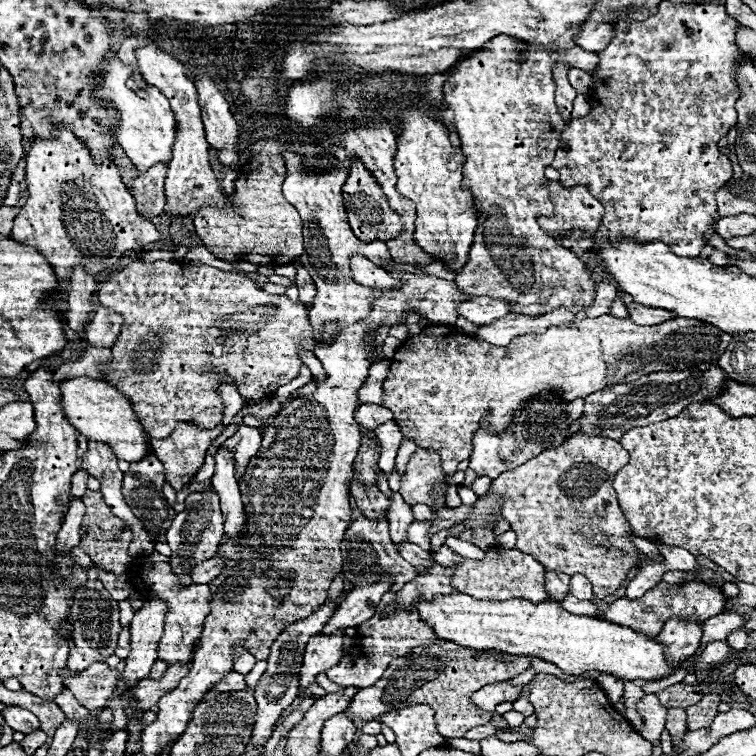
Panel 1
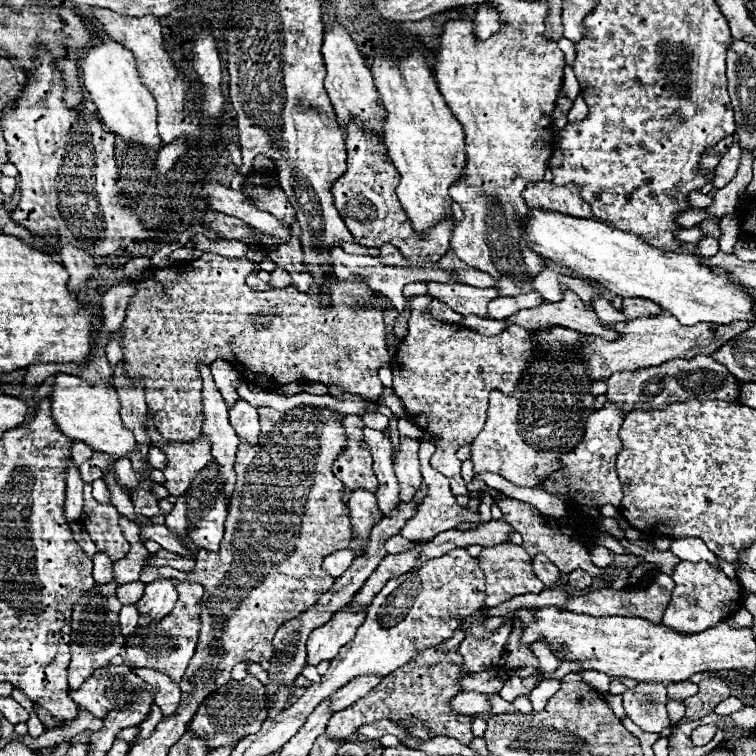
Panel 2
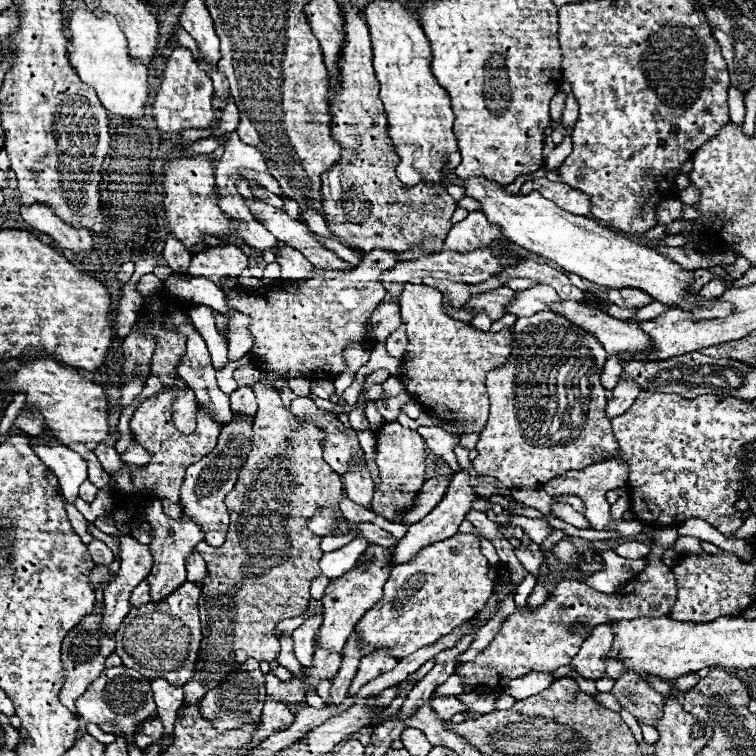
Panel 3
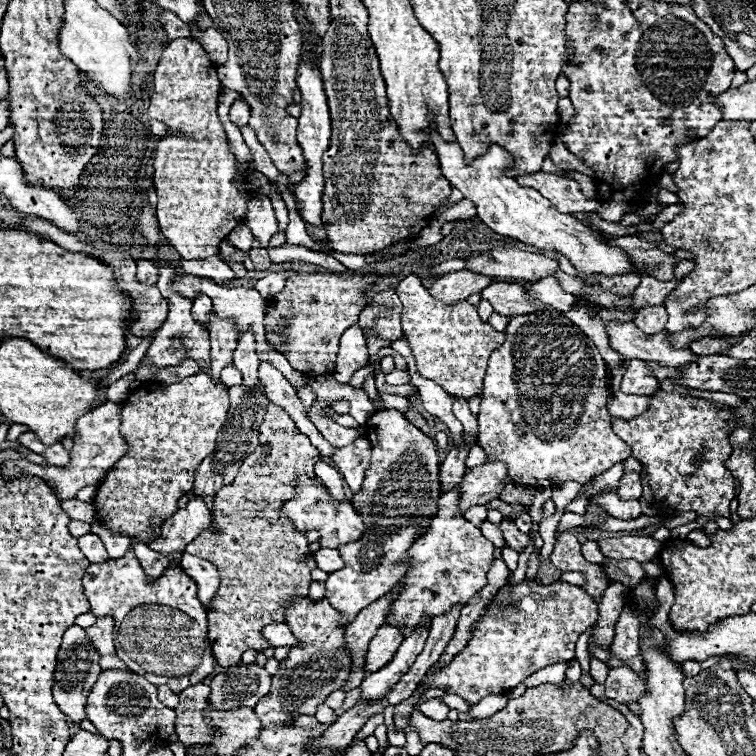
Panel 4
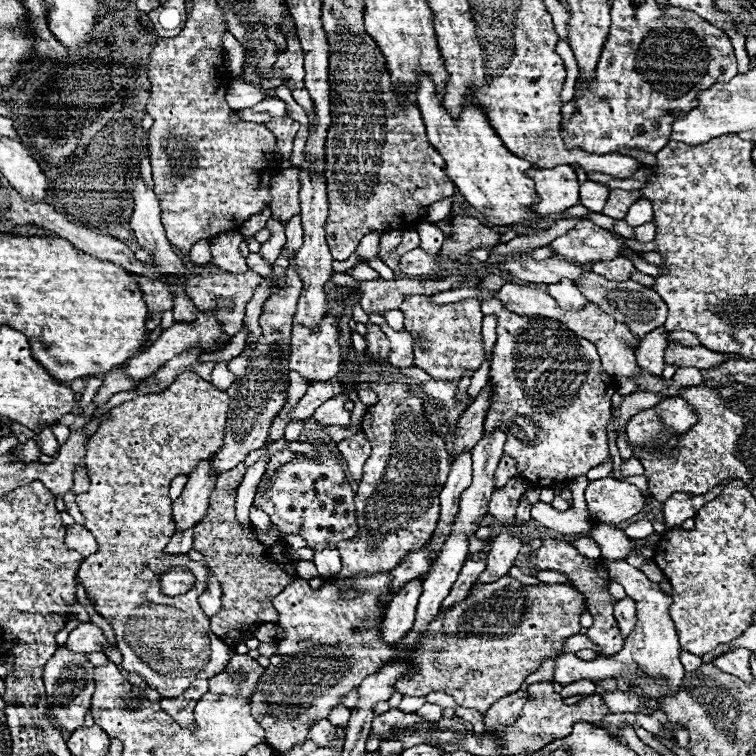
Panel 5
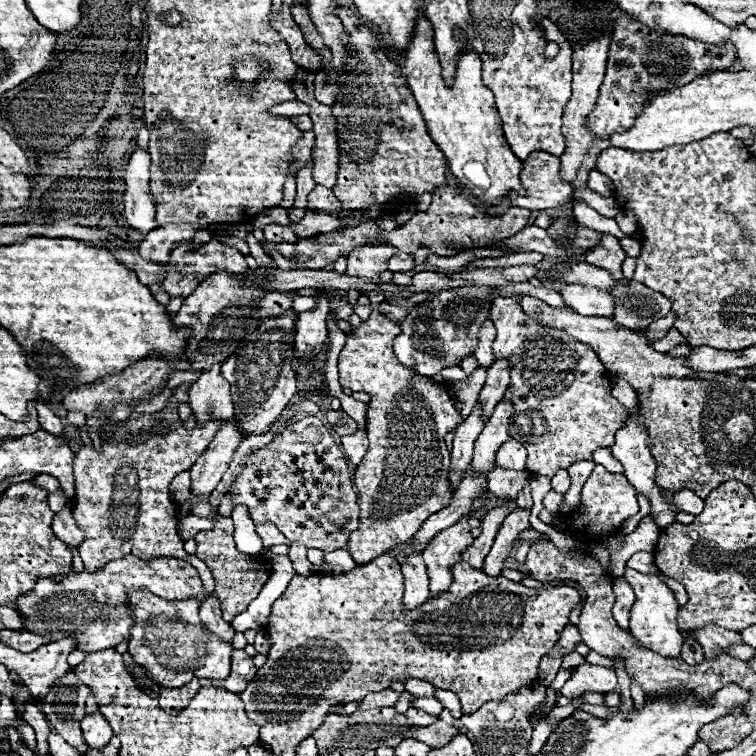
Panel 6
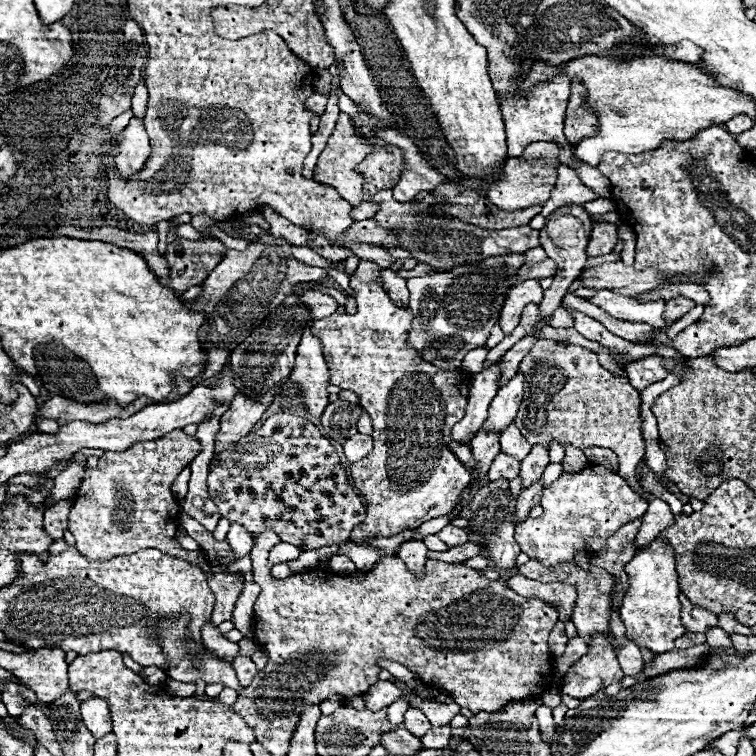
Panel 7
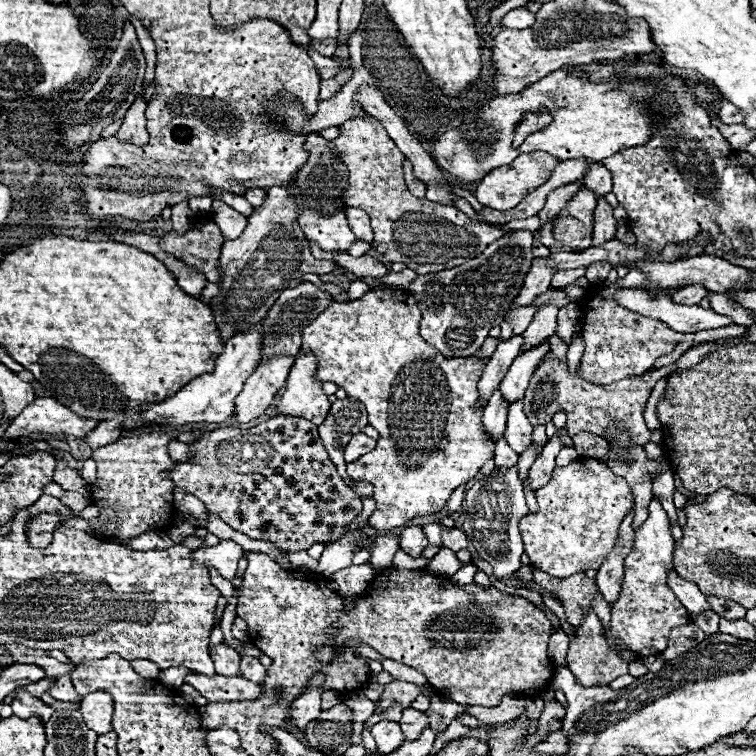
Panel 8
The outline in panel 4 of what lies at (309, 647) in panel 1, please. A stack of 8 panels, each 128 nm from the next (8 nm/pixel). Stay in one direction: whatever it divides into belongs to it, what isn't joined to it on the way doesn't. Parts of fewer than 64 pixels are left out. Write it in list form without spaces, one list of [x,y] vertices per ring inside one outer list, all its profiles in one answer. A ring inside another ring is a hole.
[[[394,408],[378,410],[364,428],[372,444],[372,460],[362,490],[352,498],[352,506],[364,518],[368,530],[360,540],[338,546],[344,568],[328,574],[326,580],[326,598],[346,614],[346,624],[404,578],[410,562],[408,550],[418,540],[422,526],[430,524],[430,514],[436,514],[440,498],[440,454],[432,438]]]

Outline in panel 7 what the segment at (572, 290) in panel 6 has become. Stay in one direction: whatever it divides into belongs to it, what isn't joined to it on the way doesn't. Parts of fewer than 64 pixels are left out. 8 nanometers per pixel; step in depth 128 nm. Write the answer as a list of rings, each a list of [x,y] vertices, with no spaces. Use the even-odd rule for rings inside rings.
[[[600,290],[596,296],[588,300],[618,320],[644,322],[644,324],[650,324],[652,328],[672,326],[672,322],[662,318],[666,308],[664,300],[638,300],[636,296],[622,296],[614,290]]]

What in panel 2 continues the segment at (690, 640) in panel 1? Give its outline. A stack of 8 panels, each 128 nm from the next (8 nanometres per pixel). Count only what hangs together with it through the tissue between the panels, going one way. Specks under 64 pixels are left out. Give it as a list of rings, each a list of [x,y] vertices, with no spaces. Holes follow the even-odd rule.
[[[678,562],[672,574],[676,588],[672,592],[672,600],[664,612],[664,620],[662,624],[674,628],[676,632],[698,632],[698,630],[706,630],[714,624],[718,624],[720,620],[730,618],[740,606],[742,606],[742,586],[738,584],[738,580],[728,578],[720,568],[710,566],[708,562]]]

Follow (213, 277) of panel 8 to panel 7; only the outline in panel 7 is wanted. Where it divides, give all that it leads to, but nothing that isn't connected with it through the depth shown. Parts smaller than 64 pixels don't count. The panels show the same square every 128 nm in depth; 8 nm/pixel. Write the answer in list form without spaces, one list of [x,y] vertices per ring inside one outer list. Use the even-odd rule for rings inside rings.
[[[216,238],[202,240],[174,240],[166,246],[170,262],[170,288],[178,294],[194,284],[202,284],[206,274],[222,262],[226,246]]]

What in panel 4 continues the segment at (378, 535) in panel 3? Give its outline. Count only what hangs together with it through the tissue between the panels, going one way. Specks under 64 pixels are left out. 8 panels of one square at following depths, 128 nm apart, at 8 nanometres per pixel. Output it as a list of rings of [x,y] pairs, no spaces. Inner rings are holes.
[[[298,474],[294,492],[294,498],[290,502],[284,502],[280,514],[288,518],[298,532],[306,534],[310,544],[320,544],[322,548],[338,548],[340,544],[354,542],[364,534],[364,522],[354,512],[352,504],[332,498],[330,492],[316,482],[316,478],[310,478],[308,474]]]

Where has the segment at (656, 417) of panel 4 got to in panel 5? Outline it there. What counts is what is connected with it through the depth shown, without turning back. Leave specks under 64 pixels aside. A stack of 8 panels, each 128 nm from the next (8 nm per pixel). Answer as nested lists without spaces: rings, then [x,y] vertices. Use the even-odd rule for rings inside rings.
[[[666,398],[656,408],[658,408],[658,414],[662,416],[664,424],[678,434],[682,430],[686,432],[688,428],[692,428],[696,424],[694,410],[682,398]]]

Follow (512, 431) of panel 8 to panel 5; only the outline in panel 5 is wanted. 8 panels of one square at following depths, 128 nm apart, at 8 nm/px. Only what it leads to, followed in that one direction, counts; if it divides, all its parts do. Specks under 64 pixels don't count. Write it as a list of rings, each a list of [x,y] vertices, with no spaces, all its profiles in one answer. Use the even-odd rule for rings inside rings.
[[[502,456],[498,468],[496,468],[496,474],[494,474],[494,484],[496,488],[504,486],[506,480],[510,480],[512,476],[516,476],[516,462],[512,456]]]

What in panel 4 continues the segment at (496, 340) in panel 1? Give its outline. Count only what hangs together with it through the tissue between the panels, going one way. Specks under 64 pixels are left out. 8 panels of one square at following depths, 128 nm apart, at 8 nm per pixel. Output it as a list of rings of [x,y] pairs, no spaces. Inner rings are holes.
[[[608,322],[606,330],[610,336],[610,346],[626,360],[638,358],[646,362],[658,362],[662,366],[686,366],[698,360],[690,348],[670,346],[666,330],[658,334],[644,334],[632,322]]]

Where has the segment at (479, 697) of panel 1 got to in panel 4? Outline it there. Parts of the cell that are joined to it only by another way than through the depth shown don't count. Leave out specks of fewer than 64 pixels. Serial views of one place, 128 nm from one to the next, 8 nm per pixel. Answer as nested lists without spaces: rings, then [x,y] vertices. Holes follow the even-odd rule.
[[[432,698],[432,700],[424,702],[422,706],[418,706],[418,710],[420,710],[424,716],[432,718],[432,720],[446,720],[450,708],[448,708],[444,702],[440,702],[438,698]]]

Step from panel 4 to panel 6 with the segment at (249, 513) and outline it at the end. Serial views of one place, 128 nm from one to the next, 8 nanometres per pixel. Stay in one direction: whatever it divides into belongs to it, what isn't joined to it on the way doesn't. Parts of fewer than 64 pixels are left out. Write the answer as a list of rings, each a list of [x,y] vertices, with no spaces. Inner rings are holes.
[[[218,518],[218,522],[214,524],[212,530],[200,530],[194,540],[198,544],[198,550],[196,550],[196,556],[200,560],[206,562],[206,566],[212,570],[212,576],[214,576],[214,596],[220,600],[220,606],[222,606],[222,618],[226,622],[232,622],[232,618],[240,612],[244,612],[248,608],[248,604],[258,596],[258,592],[262,590],[262,584],[266,584],[266,580],[270,578],[272,570],[270,566],[266,564],[264,556],[260,558],[262,566],[256,568],[250,566],[250,556],[242,554],[236,550],[234,546],[234,540],[232,540],[232,534],[234,534],[234,526],[232,526],[232,520],[230,518]]]

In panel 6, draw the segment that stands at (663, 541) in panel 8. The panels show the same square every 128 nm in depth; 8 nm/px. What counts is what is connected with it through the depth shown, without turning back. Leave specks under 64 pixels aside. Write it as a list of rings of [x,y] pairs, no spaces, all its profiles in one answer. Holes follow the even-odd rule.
[[[626,568],[626,580],[632,586],[632,590],[636,592],[636,602],[632,604],[630,610],[630,632],[648,648],[654,650],[662,656],[668,658],[676,658],[680,654],[684,636],[678,630],[678,600],[674,596],[674,592],[668,588],[666,582],[660,580],[660,574],[642,574],[638,570]]]

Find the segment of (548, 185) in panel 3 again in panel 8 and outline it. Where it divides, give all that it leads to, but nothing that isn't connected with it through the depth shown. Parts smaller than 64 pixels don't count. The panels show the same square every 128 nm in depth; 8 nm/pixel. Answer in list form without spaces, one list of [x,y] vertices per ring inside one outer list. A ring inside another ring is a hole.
[[[532,152],[532,153],[522,153],[512,164],[508,166],[502,166],[502,168],[494,168],[492,172],[488,172],[478,188],[476,188],[476,198],[480,204],[488,206],[488,208],[494,208],[494,210],[510,210],[514,208],[526,194],[530,194],[532,190],[536,190],[538,186],[542,186],[550,176],[550,172],[554,170],[554,166],[558,164],[560,160],[554,160],[550,154],[546,152]]]

